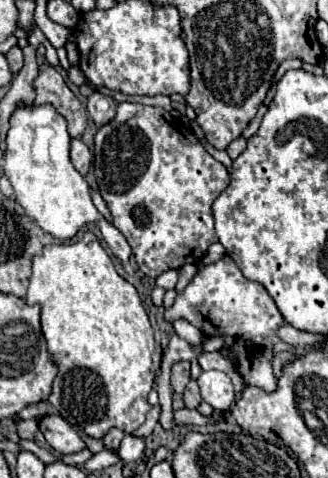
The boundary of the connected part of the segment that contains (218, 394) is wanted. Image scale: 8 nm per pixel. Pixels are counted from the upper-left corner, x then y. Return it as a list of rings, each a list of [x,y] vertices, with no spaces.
[[[207,370],[197,378],[201,396],[209,402],[215,412],[227,412],[235,400],[235,390],[231,378],[221,370]]]

